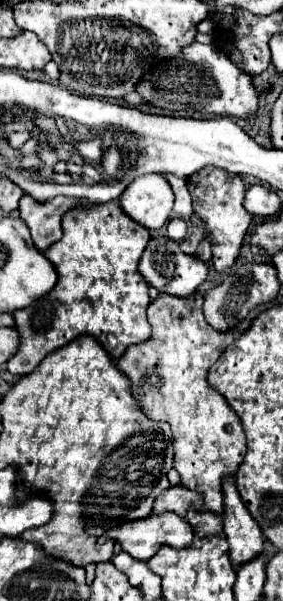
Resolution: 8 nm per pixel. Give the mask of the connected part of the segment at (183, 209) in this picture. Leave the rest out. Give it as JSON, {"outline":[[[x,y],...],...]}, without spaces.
{"outline":[[[165,175],[167,181],[171,183],[173,187],[173,193],[175,193],[175,207],[173,207],[173,213],[177,217],[191,217],[193,215],[193,201],[191,201],[191,195],[187,191],[187,183],[173,177],[173,175]]]}

